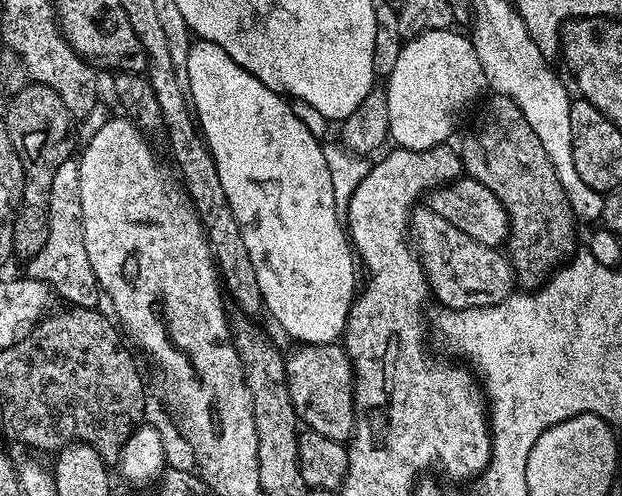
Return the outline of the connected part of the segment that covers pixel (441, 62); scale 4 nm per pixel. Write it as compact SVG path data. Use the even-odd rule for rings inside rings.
M438 29L408 38L403 44L402 51L398 53L396 66L386 78L386 106L389 110L388 136L402 149L427 150L450 140L449 137L460 121L461 115L488 86L475 45L466 34L463 36L455 32L459 31Z

